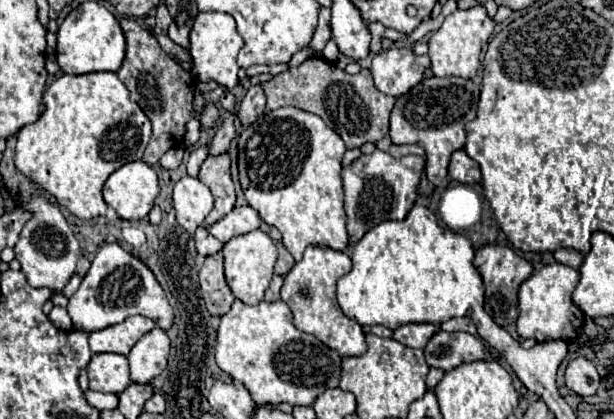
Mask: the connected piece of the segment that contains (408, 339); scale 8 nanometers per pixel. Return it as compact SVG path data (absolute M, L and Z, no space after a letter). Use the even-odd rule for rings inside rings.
M405 324L393 330L393 338L405 346L423 348L435 330L439 330L437 324Z

